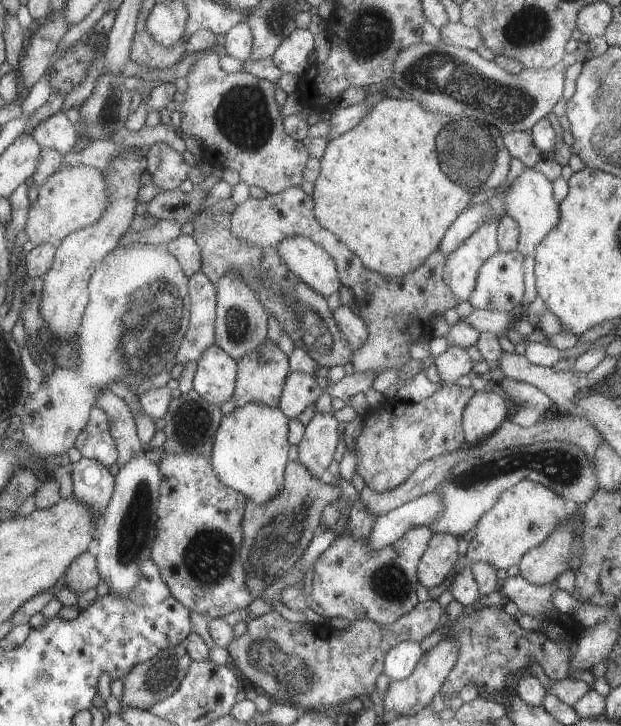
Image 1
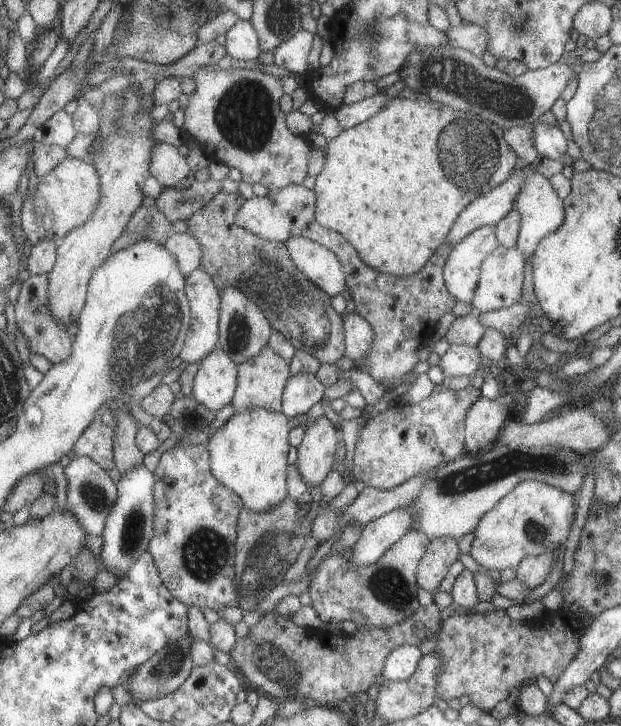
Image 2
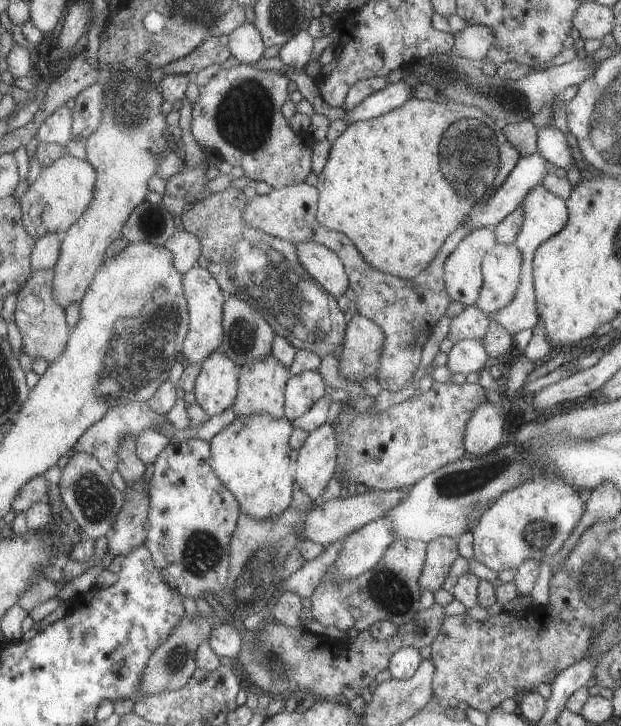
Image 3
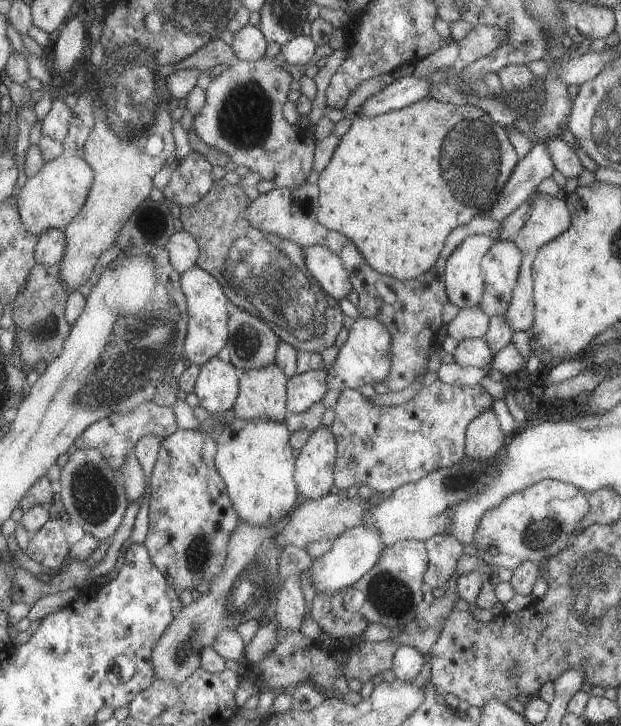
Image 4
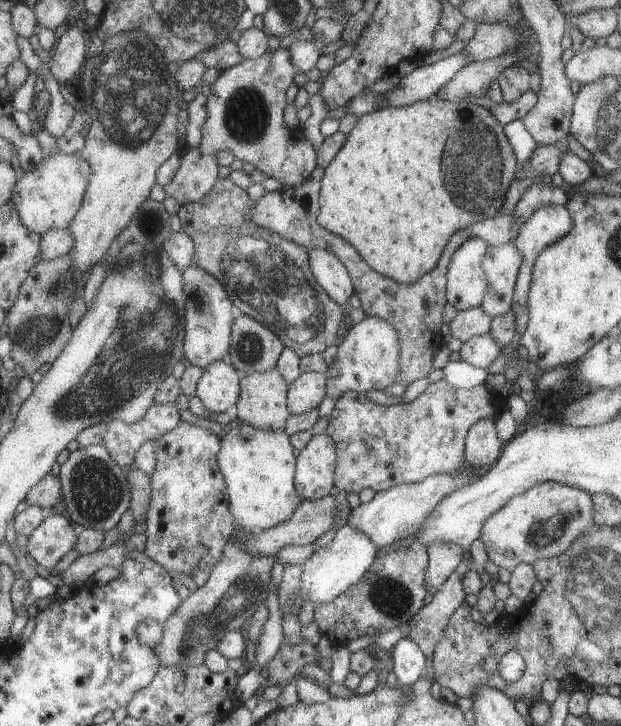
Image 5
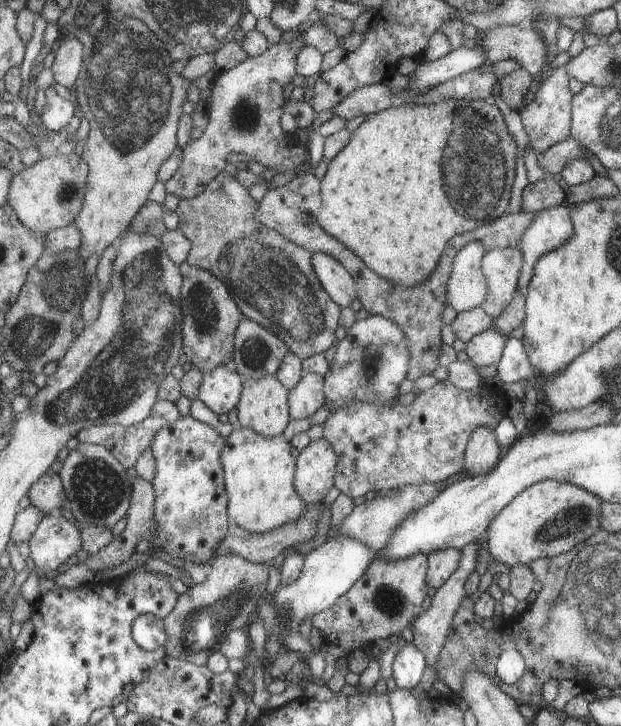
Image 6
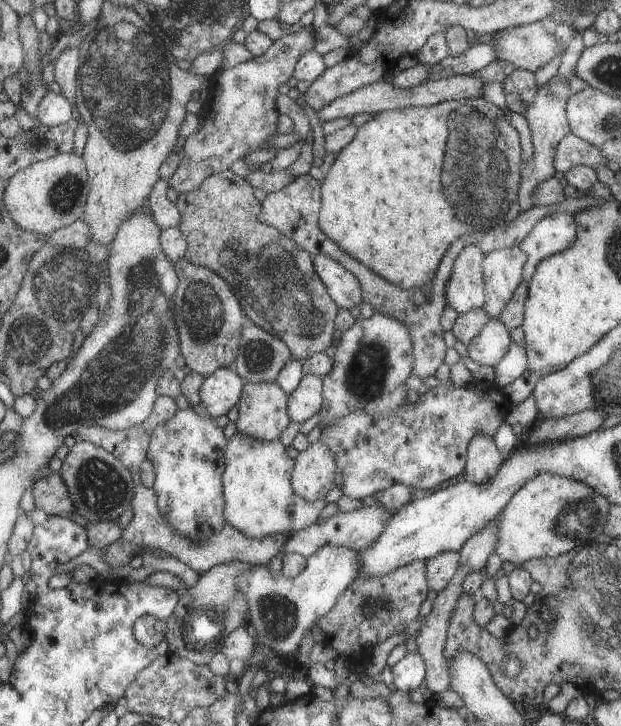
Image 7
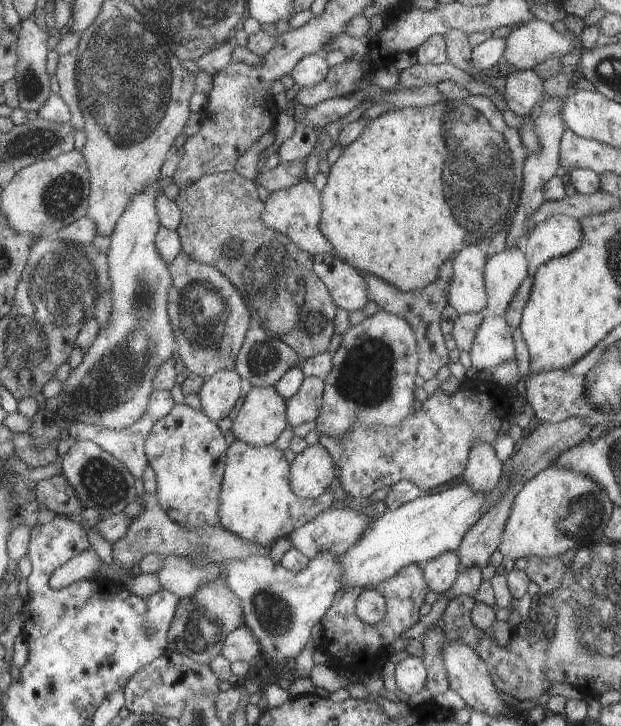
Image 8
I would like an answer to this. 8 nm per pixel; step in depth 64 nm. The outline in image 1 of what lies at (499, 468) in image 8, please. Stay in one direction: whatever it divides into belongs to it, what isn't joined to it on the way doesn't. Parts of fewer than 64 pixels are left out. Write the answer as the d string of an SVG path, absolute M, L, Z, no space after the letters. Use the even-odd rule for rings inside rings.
M476 392L469 400L463 415L463 447L473 447L484 442L496 432L507 414L507 398L491 392Z

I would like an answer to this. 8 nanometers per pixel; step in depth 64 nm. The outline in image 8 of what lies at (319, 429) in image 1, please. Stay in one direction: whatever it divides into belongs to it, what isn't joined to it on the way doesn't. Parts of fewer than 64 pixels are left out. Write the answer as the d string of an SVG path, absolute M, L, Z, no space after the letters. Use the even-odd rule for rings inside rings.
M318 442L306 446L290 463L288 480L292 491L302 499L316 499L324 494L333 482L333 468L328 450Z

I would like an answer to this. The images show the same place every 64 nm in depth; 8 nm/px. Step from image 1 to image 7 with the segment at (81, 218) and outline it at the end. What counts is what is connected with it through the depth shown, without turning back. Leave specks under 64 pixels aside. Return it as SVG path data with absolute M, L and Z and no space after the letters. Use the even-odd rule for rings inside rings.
M75 152L62 153L38 161L11 179L4 194L5 209L21 229L49 236L84 216L91 190L92 182L84 156Z

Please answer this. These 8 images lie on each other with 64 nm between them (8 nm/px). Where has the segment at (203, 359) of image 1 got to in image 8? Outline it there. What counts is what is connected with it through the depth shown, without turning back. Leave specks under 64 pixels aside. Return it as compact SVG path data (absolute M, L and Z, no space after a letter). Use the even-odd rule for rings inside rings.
M234 369L214 372L198 390L200 409L213 420L225 418L239 396L241 379Z

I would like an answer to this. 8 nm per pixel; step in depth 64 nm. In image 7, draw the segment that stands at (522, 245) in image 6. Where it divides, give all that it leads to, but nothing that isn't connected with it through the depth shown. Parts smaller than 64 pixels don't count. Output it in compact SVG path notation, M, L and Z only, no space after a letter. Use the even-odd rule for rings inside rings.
M554 213L538 221L517 245L527 257L522 279L528 282L541 260L569 249L576 240L576 233L575 217L567 213Z

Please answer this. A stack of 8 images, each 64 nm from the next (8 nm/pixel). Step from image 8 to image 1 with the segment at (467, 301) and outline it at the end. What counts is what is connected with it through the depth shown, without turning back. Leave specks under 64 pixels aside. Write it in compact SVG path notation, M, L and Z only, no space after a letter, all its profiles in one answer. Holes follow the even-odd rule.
M499 218L487 220L454 252L446 256L443 269L444 284L460 301L468 301L479 269L489 256L499 249L496 228Z

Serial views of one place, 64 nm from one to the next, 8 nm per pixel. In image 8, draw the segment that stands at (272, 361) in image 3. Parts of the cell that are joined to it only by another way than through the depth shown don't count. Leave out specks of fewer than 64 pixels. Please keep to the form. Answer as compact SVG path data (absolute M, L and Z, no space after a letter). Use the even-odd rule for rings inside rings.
M253 387L245 394L237 416L230 427L234 440L257 448L269 445L285 430L287 402L274 388Z

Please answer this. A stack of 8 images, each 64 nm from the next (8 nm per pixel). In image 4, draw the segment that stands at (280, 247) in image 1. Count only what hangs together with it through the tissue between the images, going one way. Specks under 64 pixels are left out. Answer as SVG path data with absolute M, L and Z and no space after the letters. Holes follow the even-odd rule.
M314 245L303 250L305 265L313 279L334 300L345 299L352 284L340 258L323 246Z

